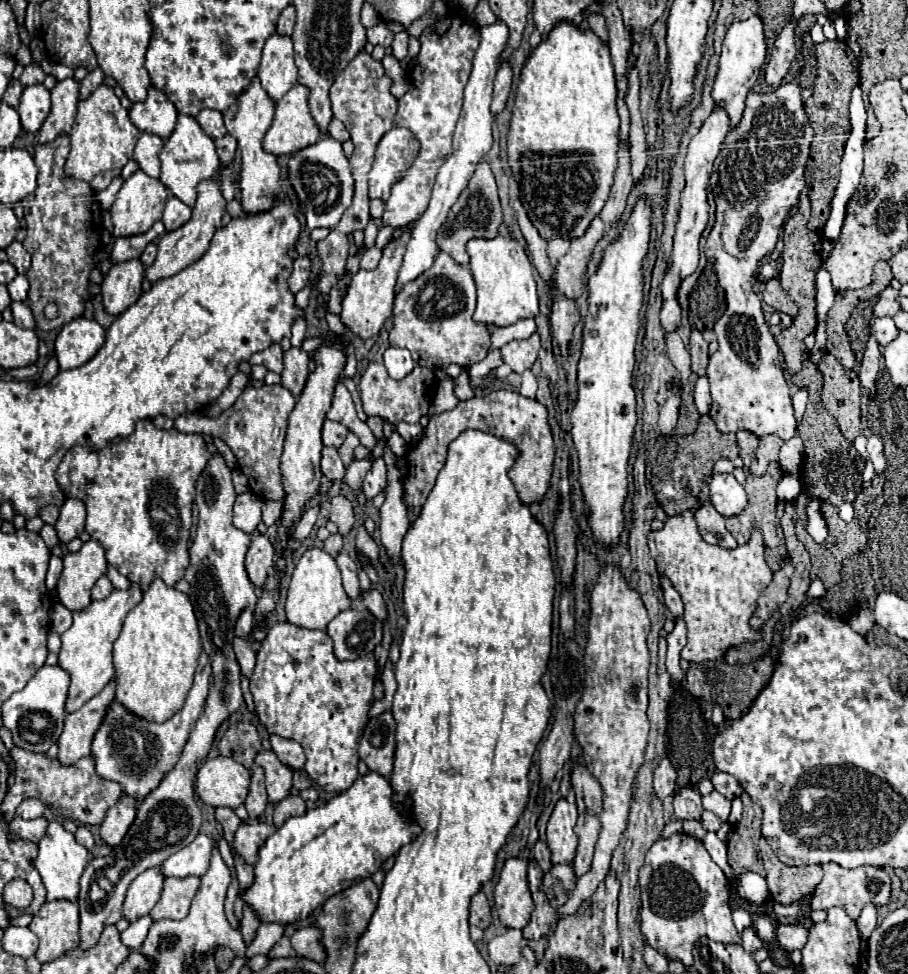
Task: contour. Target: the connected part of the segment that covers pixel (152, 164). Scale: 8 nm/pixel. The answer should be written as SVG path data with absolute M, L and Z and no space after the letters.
M144 132L136 144L136 150L134 150L134 160L140 164L140 168L148 174L148 176L154 176L158 178L160 176L160 160L158 160L158 154L160 154L160 148L164 146L164 140L156 134L148 134Z

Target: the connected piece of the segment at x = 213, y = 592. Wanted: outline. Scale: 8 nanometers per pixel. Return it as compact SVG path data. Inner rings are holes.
M220 454L212 456L208 468L200 474L196 484L196 504L198 504L198 532L190 546L190 564L184 572L184 580L190 584L188 598L194 606L202 646L212 660L212 686L206 698L204 714L198 718L190 738L176 762L176 766L164 776L164 780L154 788L138 806L134 824L130 826L124 840L112 848L104 858L94 858L82 878L80 878L80 948L90 948L100 938L100 932L108 924L116 924L122 916L122 904L126 890L132 880L146 868L162 864L170 854L188 846L200 830L202 814L194 796L194 776L196 768L208 756L214 734L218 726L238 710L244 702L240 690L240 666L232 650L234 624L240 612L256 604L256 590L252 588L248 574L244 570L244 556L250 548L250 534L238 530L232 524L232 506L236 492L230 480L230 470L226 468Z

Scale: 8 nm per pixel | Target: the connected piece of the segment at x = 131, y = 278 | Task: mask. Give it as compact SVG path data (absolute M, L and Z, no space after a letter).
M138 258L116 262L108 270L102 282L102 298L106 312L118 316L124 308L132 306L142 294L144 282L144 264Z

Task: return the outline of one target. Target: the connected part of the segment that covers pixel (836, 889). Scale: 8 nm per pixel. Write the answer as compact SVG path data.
M822 864L824 868L824 878L822 882L816 886L810 906L812 910L828 910L832 906L840 906L846 910L846 914L856 920L860 916L860 910L864 908L864 904L874 902L876 906L884 906L888 904L890 898L890 878L882 868L876 866L860 866L856 870L846 870L840 868L838 864Z

